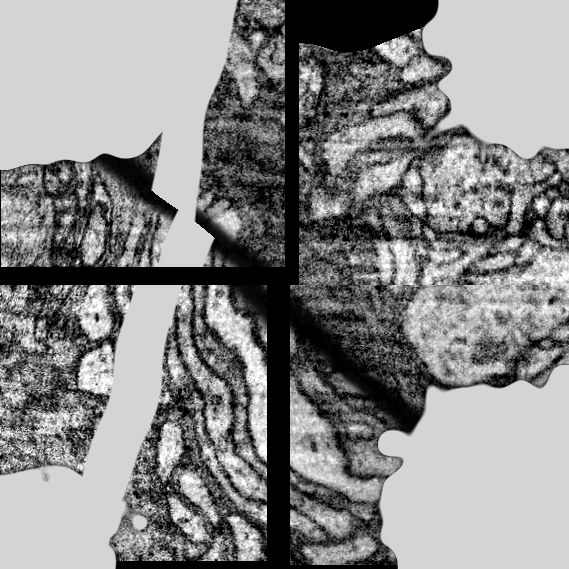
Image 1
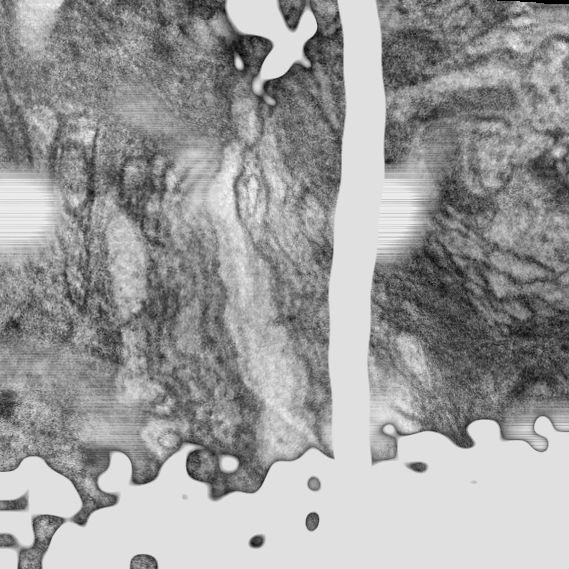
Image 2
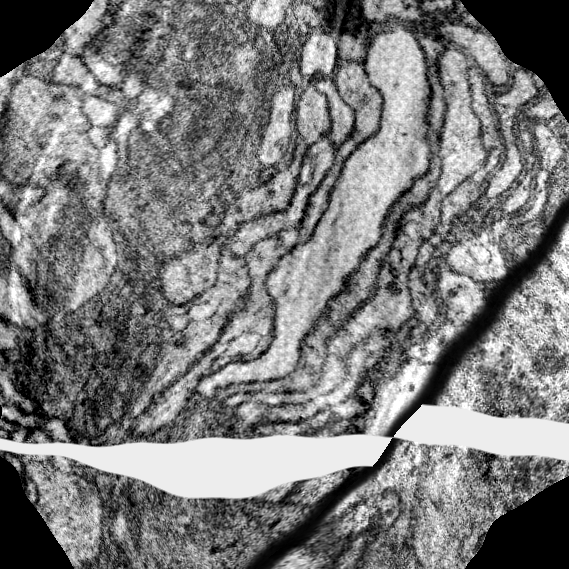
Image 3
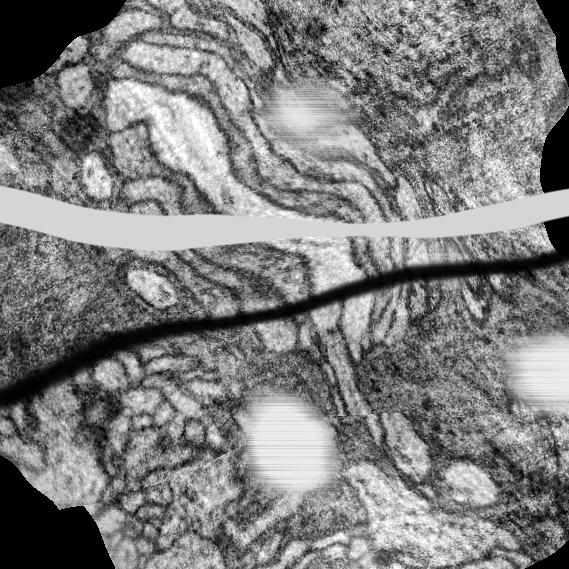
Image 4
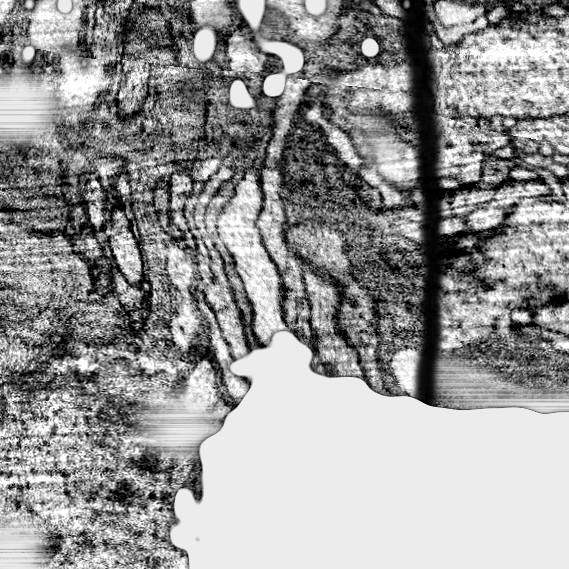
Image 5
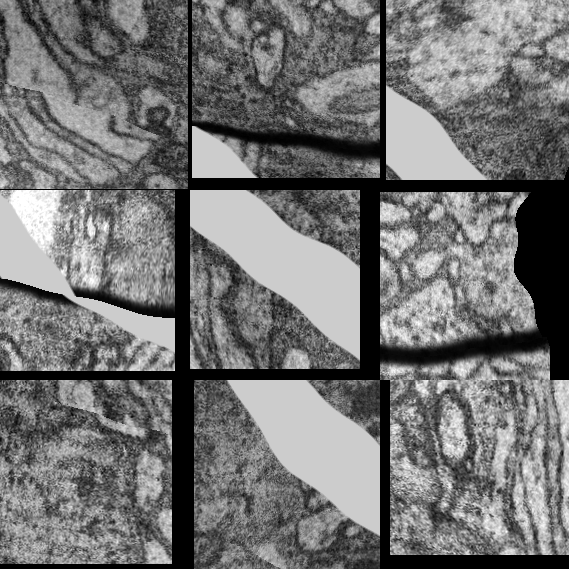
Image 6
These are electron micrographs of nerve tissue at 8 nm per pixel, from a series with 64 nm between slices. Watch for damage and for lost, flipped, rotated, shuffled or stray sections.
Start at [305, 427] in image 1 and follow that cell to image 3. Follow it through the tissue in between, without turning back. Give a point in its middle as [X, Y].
[312, 274]

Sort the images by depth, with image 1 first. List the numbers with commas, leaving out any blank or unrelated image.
1, 6, 5, 4, 2, 3

